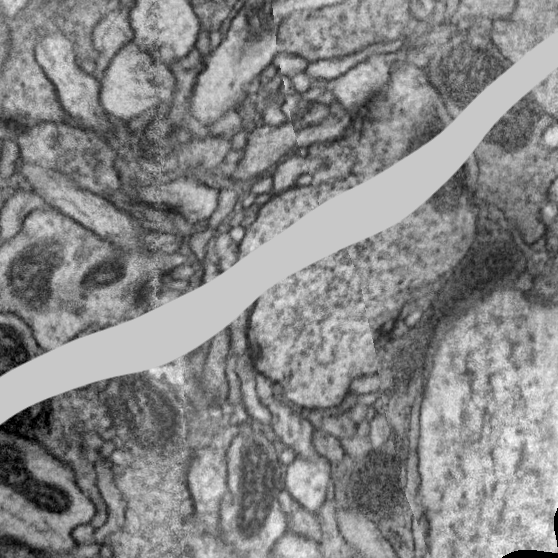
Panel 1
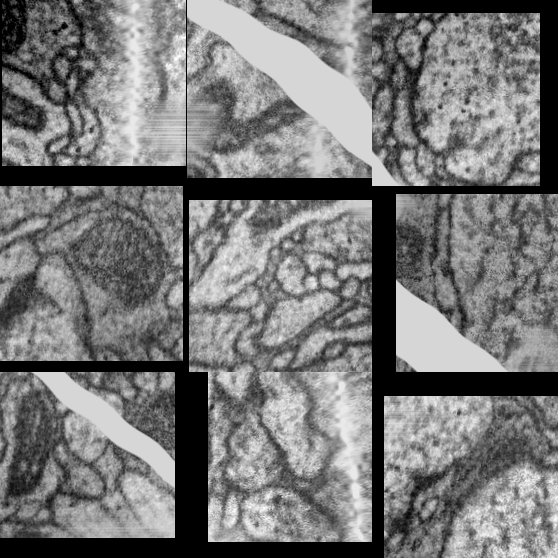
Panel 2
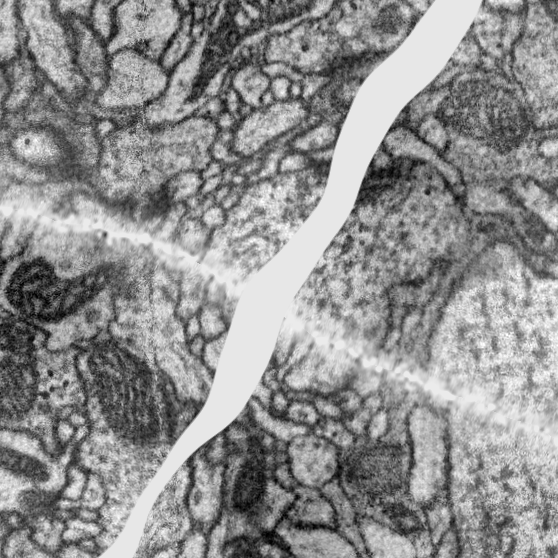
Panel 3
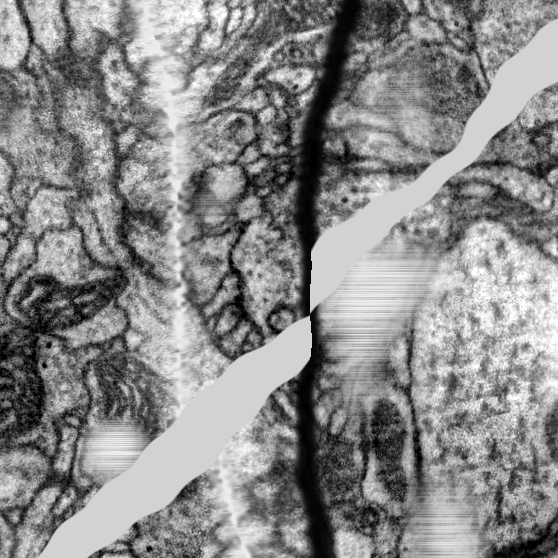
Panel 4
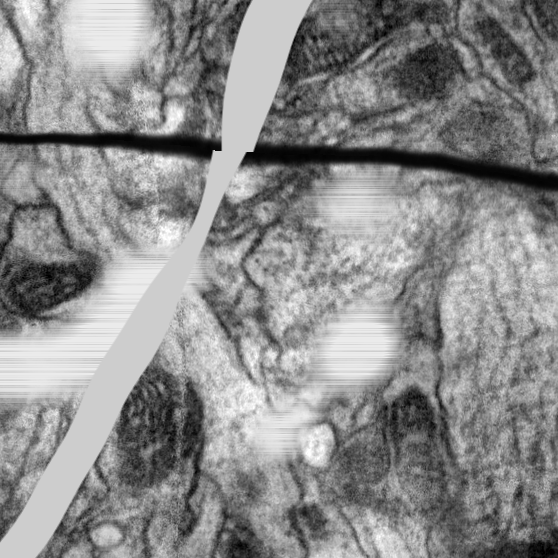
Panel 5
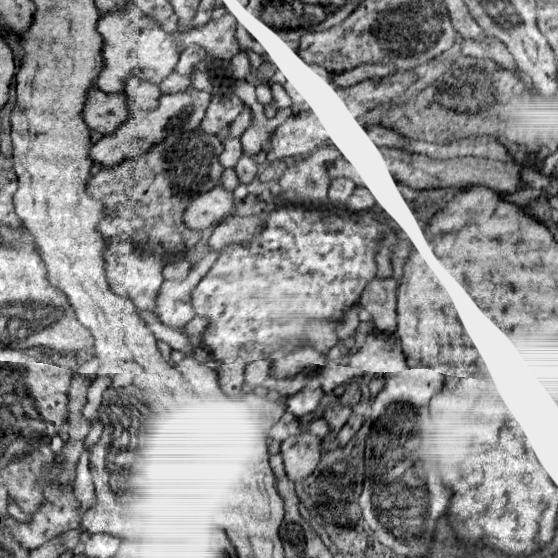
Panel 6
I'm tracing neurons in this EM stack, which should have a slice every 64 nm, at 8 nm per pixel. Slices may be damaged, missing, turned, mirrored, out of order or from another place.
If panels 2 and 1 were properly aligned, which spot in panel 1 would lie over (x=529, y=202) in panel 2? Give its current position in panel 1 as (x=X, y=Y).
(x=500, y=404)

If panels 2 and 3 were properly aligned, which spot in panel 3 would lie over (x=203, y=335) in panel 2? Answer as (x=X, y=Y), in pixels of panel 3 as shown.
(x=173, y=139)

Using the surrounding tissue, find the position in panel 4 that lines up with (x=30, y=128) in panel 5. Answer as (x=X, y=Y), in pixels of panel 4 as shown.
(x=48, y=118)

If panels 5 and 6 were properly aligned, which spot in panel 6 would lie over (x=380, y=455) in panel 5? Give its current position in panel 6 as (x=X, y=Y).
(x=362, y=471)

